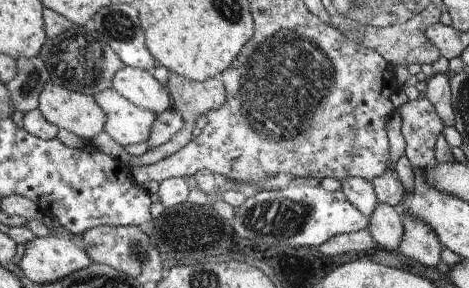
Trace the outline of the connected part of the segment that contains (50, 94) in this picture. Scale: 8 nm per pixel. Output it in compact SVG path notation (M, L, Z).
M51 81L43 86L38 97L37 108L49 123L56 125L59 129L72 131L75 135L85 138L86 142L92 141L98 133L101 133L107 123L107 114L99 107L94 96L71 91L61 85L55 85Z

